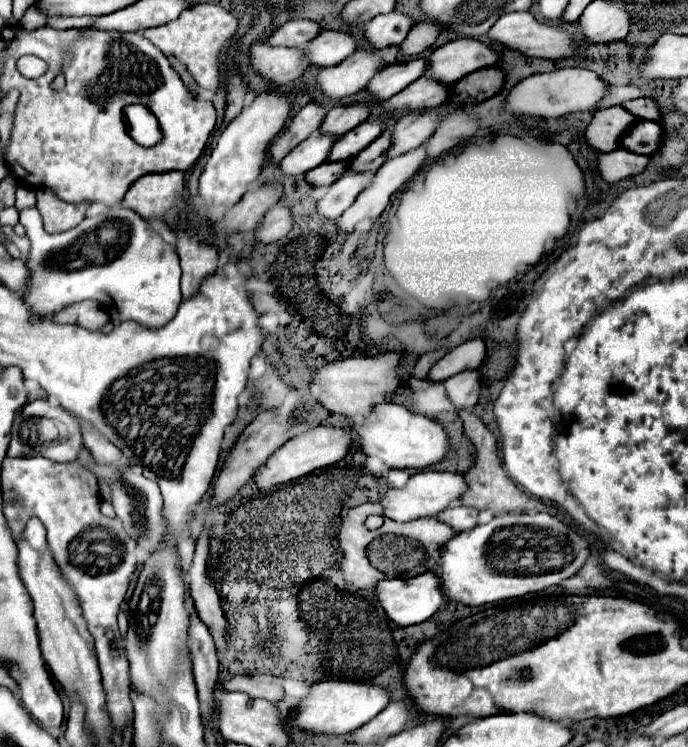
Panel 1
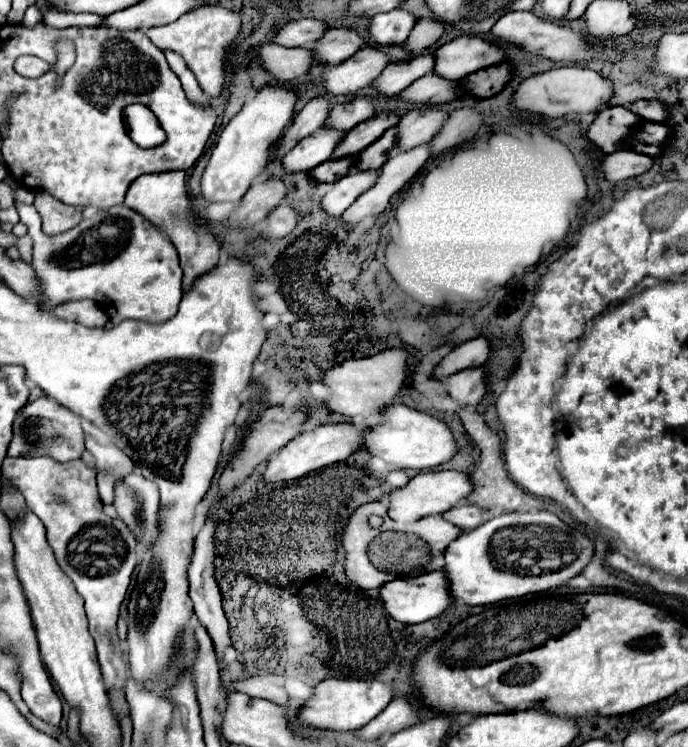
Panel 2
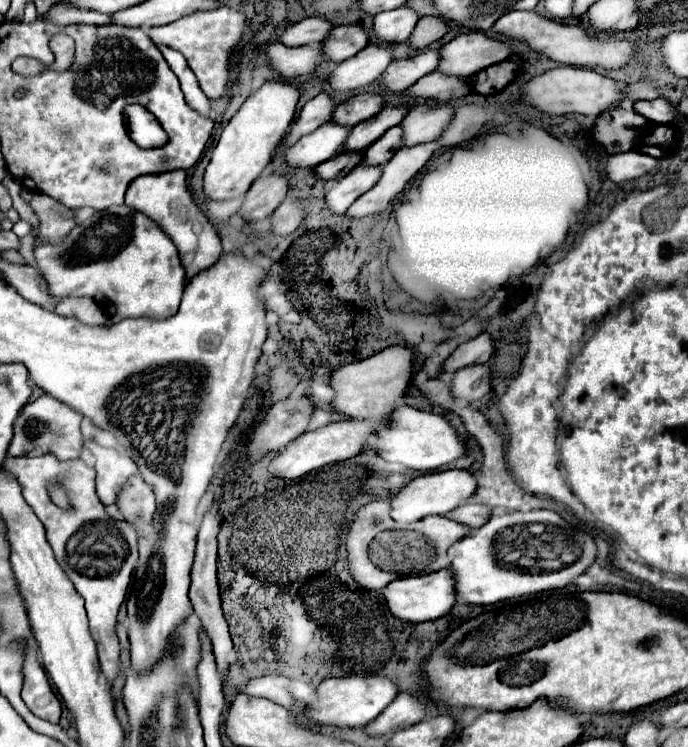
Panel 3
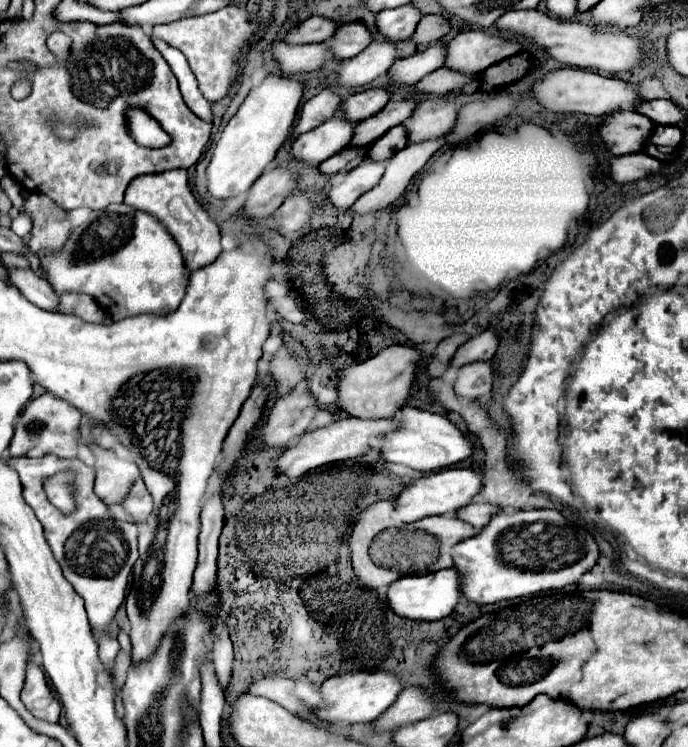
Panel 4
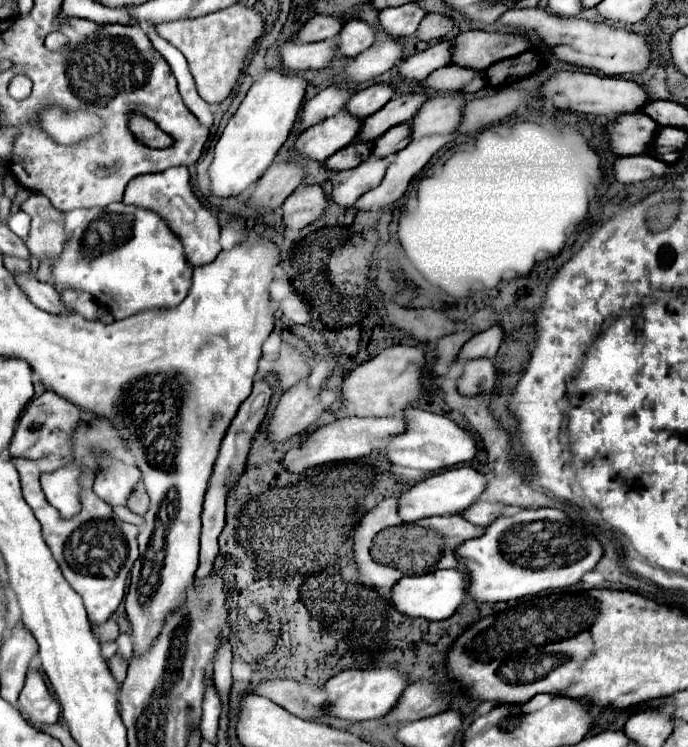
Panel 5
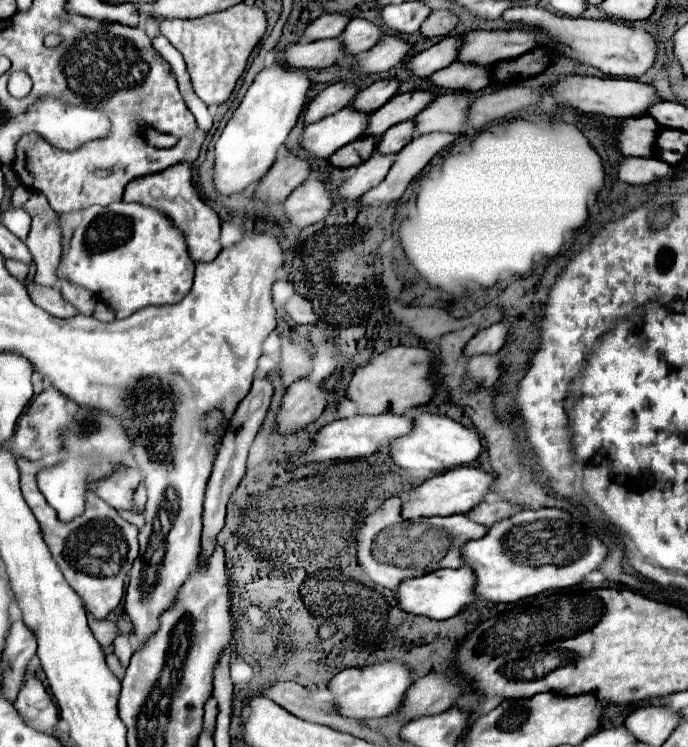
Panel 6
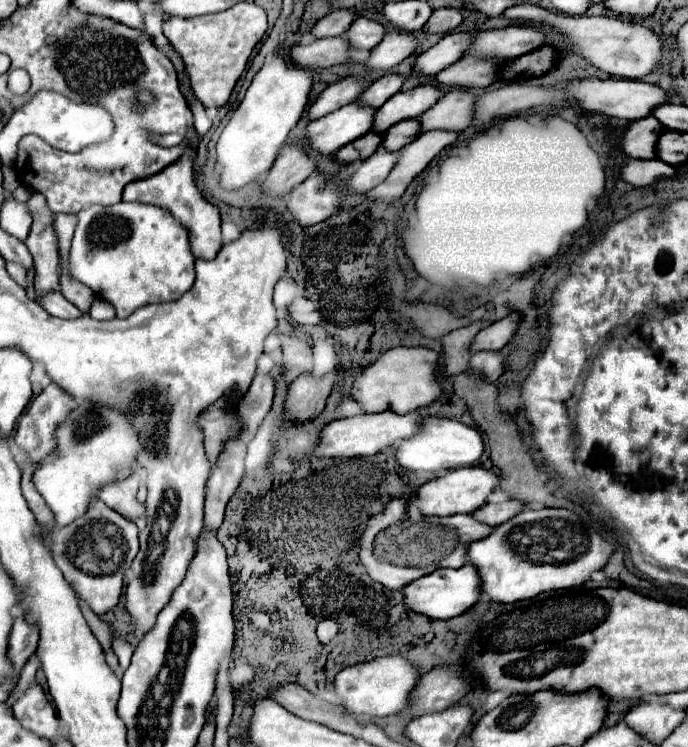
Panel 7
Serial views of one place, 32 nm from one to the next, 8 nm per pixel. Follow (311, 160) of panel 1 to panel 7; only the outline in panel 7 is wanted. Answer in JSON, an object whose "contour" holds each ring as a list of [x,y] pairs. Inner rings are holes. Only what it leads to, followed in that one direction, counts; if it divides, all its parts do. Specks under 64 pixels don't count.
{"contour":[[[350,102],[336,112],[310,122],[306,130],[308,144],[322,154],[332,154],[348,142],[370,132],[374,118],[376,108],[364,106],[360,102]]]}

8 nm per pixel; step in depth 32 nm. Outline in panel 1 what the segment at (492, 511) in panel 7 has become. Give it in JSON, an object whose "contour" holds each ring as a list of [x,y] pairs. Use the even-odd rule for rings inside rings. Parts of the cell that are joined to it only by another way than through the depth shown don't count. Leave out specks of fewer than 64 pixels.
{"contour":[[[452,506],[440,512],[438,518],[450,524],[456,532],[462,532],[462,530],[472,530],[478,524],[478,510],[470,506]]]}

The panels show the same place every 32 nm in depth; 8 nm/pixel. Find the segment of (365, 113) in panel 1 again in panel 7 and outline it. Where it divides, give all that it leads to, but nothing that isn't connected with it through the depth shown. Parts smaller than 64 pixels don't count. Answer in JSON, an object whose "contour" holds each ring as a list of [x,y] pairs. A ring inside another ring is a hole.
{"contour":[[[386,74],[382,78],[378,78],[362,96],[360,100],[372,108],[380,108],[390,96],[394,96],[396,92],[400,92],[404,84],[404,76],[402,74]]]}

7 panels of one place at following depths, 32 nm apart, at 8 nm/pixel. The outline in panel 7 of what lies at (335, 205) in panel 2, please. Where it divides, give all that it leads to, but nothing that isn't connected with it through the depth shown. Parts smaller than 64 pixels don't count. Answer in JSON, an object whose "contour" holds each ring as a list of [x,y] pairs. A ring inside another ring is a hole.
{"contour":[[[378,148],[368,160],[360,162],[358,166],[358,172],[354,170],[348,186],[346,186],[346,192],[368,192],[372,188],[376,188],[386,176],[388,172],[396,166],[396,158],[398,158],[400,152],[388,152],[384,148]]]}

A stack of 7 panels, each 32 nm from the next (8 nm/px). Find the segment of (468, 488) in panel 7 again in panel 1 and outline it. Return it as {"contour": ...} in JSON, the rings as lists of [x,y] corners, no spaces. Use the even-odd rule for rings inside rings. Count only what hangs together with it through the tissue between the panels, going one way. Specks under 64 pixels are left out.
{"contour":[[[434,470],[418,472],[408,480],[408,484],[404,488],[392,488],[386,492],[386,496],[382,500],[384,514],[396,522],[412,522],[412,520],[418,520],[424,516],[436,516],[450,504],[458,502],[460,496],[464,496],[466,488],[468,486],[464,484],[464,476],[458,472],[434,472]]]}

